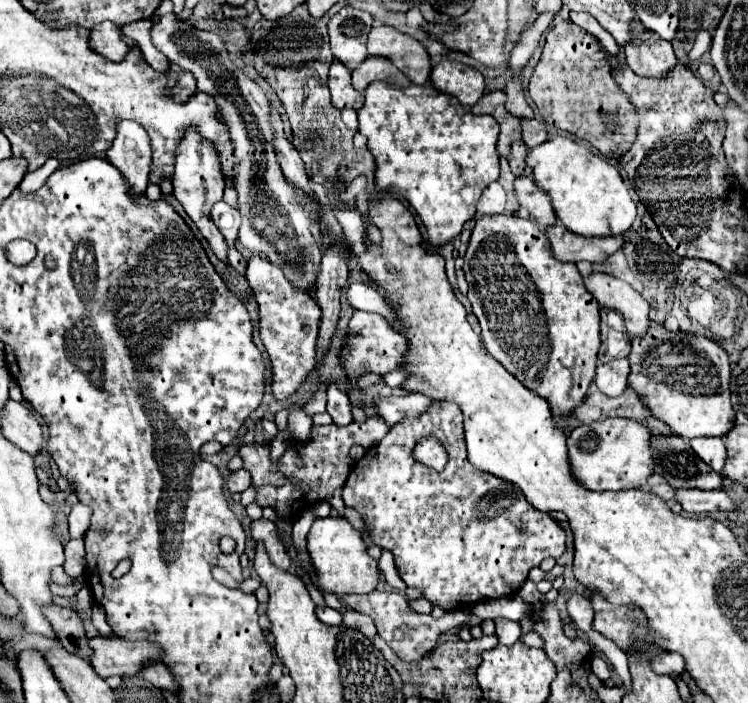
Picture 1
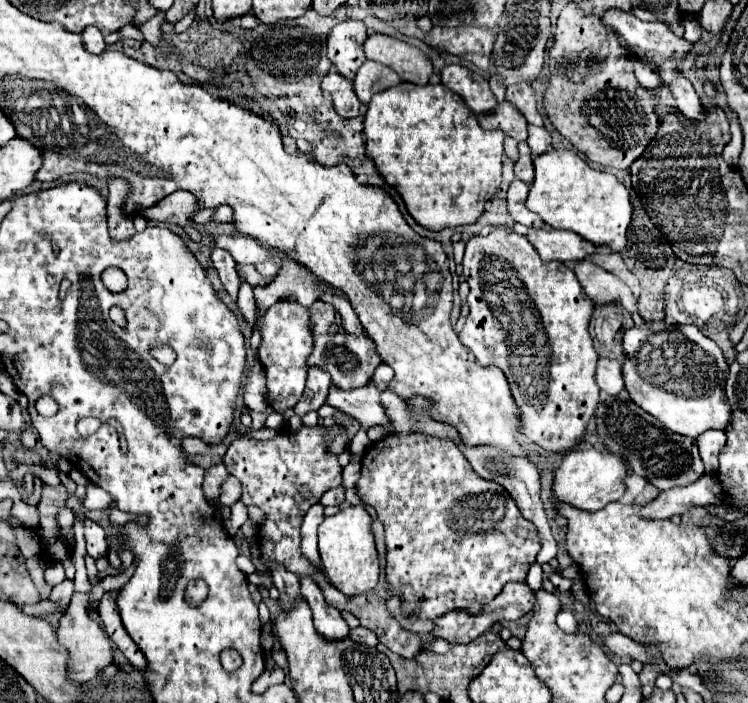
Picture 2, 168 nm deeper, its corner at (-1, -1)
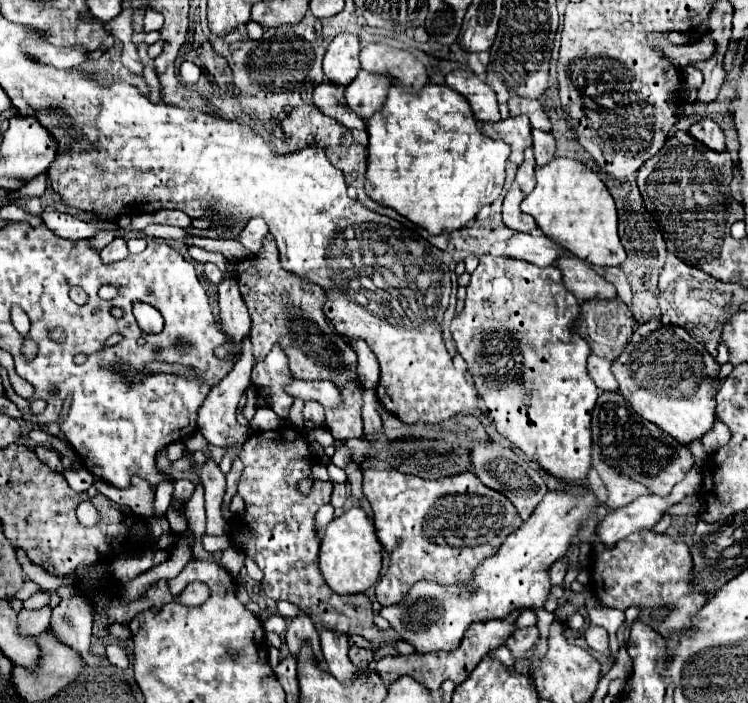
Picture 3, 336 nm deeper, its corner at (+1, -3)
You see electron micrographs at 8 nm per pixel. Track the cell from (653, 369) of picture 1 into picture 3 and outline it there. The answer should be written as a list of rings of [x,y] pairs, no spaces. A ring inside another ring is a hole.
[[[650,320],[646,324],[640,324],[632,340],[628,342],[626,350],[612,362],[612,374],[616,376],[620,384],[620,392],[634,406],[638,414],[642,414],[646,420],[656,424],[666,434],[672,434],[682,444],[690,444],[696,438],[702,438],[708,430],[712,430],[716,422],[716,388],[722,384],[718,378],[720,364],[710,356],[710,352],[696,342],[686,330],[680,326],[662,326],[658,320]]]

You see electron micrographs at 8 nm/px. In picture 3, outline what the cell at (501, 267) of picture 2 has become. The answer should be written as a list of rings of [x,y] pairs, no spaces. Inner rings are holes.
[[[484,254],[472,272],[464,304],[462,314],[452,320],[450,332],[458,352],[468,364],[490,424],[546,472],[580,484],[590,468],[590,414],[598,398],[598,388],[586,372],[590,344],[574,330],[580,304],[574,294],[566,290],[560,270],[556,266],[540,268],[530,262]]]

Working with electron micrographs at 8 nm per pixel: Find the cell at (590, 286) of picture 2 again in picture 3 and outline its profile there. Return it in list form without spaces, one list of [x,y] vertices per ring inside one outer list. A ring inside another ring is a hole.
[[[562,254],[556,260],[556,266],[562,272],[564,278],[564,286],[580,300],[594,300],[594,298],[614,298],[614,286],[610,286],[610,282],[606,282],[602,276],[598,276],[584,260],[572,256],[572,254]]]

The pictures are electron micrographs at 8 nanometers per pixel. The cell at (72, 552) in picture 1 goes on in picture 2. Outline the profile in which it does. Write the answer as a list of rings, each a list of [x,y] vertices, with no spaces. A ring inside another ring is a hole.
[[[66,580],[66,582],[52,588],[52,594],[50,594],[48,600],[56,602],[56,604],[62,604],[62,606],[68,606],[72,594],[74,594],[74,584],[70,580]]]

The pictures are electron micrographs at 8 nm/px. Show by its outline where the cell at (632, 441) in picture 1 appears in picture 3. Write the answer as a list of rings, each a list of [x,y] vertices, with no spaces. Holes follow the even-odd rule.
[[[586,484],[570,490],[548,490],[534,514],[510,536],[506,536],[500,550],[484,560],[474,574],[474,586],[438,586],[430,582],[418,582],[406,602],[398,606],[386,606],[380,616],[386,618],[392,628],[410,642],[416,652],[456,650],[466,630],[476,622],[498,620],[510,616],[520,608],[542,608],[550,596],[548,568],[562,558],[580,524],[598,512],[598,496]]]

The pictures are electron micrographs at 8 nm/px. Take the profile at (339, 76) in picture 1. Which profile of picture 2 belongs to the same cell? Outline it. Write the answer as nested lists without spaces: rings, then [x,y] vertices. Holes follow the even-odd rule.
[[[332,70],[330,74],[324,76],[322,90],[332,96],[334,110],[342,118],[356,118],[356,116],[364,116],[366,114],[366,106],[354,94],[352,84],[348,80],[344,80],[344,76],[340,76],[338,72]]]

